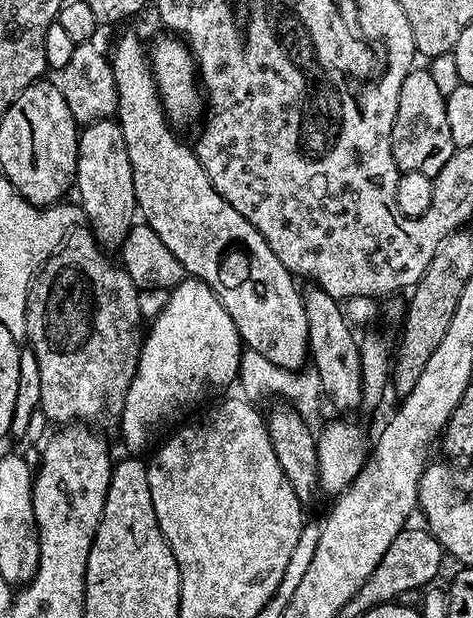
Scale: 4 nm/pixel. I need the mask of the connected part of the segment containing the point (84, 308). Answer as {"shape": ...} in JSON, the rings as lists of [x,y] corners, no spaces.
{"shape":[[[70,227],[65,233],[65,241],[61,243],[61,247],[54,252],[53,257],[46,264],[41,265],[37,275],[33,278],[33,283],[29,285],[27,310],[23,313],[23,320],[25,320],[25,332],[29,335],[28,347],[32,348],[35,358],[39,358],[39,402],[41,403],[39,412],[42,417],[45,415],[47,419],[54,420],[54,425],[57,426],[74,422],[94,422],[93,420],[99,419],[104,412],[120,413],[121,408],[125,405],[127,390],[135,378],[143,339],[142,329],[137,329],[141,324],[142,293],[124,267],[118,266],[116,263],[113,265],[111,261],[105,260],[104,255],[106,256],[106,253],[88,227]]]}

